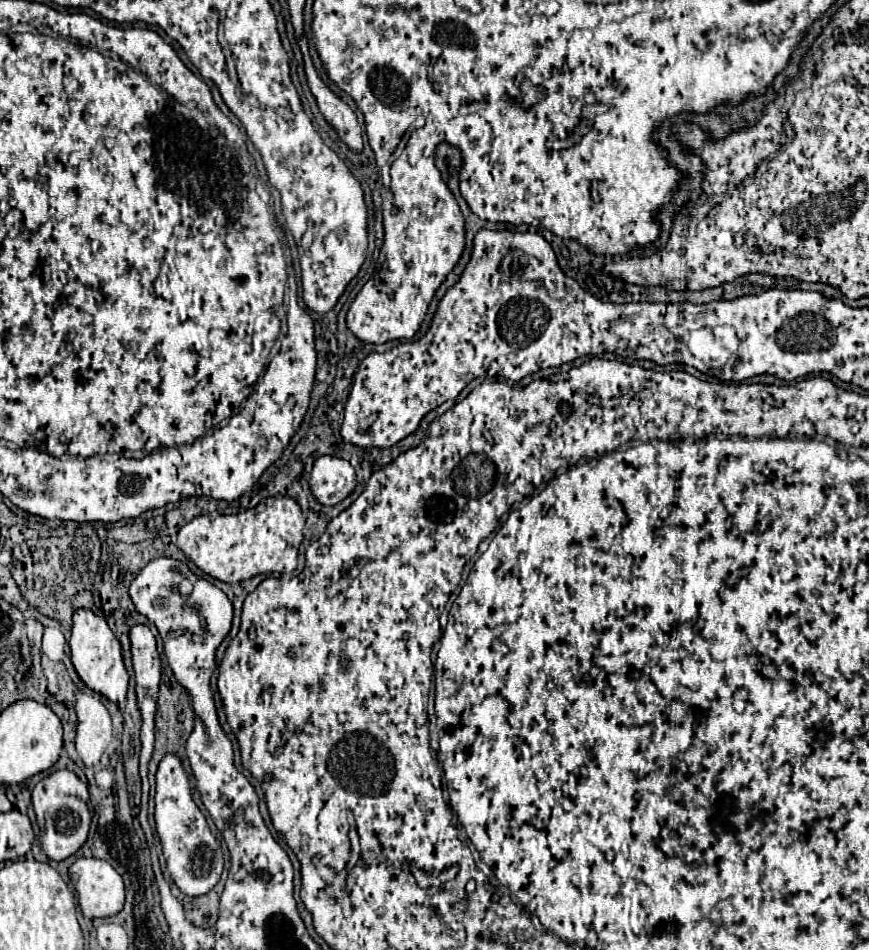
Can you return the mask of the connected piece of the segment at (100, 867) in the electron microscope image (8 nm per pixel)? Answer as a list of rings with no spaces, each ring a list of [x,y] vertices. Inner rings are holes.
[[[79,857],[69,867],[69,879],[71,879],[71,885],[77,891],[83,917],[87,917],[87,919],[107,919],[107,917],[117,915],[123,909],[125,885],[123,885],[121,875],[107,861],[101,861],[101,859],[95,859],[95,857],[91,857],[91,859]]]

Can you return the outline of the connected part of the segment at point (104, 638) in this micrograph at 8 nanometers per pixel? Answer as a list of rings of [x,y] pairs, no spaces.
[[[77,609],[73,613],[73,629],[71,629],[71,661],[75,671],[79,673],[81,681],[95,693],[105,695],[111,703],[125,703],[127,701],[127,687],[129,687],[129,673],[123,663],[123,649],[119,639],[109,629],[103,617],[97,617],[89,609]]]

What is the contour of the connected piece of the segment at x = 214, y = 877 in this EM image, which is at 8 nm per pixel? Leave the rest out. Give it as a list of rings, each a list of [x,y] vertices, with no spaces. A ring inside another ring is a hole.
[[[167,753],[157,771],[157,795],[155,795],[155,823],[161,839],[167,871],[175,885],[191,897],[209,893],[223,871],[223,849],[215,835],[211,833],[205,815],[191,799],[189,779],[183,771],[183,765],[175,753]],[[189,823],[195,827],[189,831]]]

